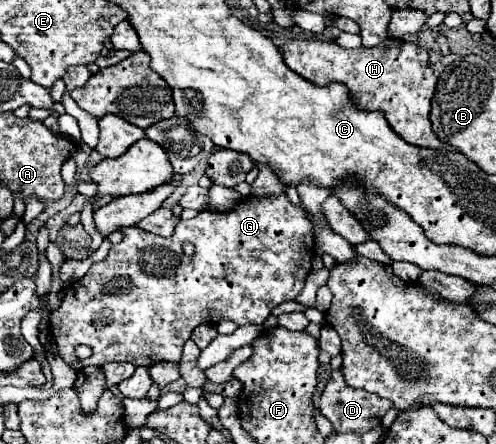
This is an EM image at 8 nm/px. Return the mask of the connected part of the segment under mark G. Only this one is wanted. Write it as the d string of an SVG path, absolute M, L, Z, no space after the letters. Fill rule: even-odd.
M280 194L280 196L268 196L268 198L256 198L256 196L248 196L244 198L234 210L228 210L228 212L210 212L210 210L202 210L198 212L198 216L190 218L190 220L180 220L174 234L170 238L162 238L158 234L152 234L152 232L146 232L138 226L124 226L120 228L120 232L124 234L122 242L114 244L108 252L108 256L94 264L90 268L90 272L84 274L84 278L68 284L66 288L66 294L60 302L60 306L56 310L50 312L50 326L48 326L48 332L52 334L54 342L56 342L56 348L58 348L58 356L66 362L66 364L82 364L82 366L104 366L104 364L110 364L110 362L120 362L120 360L126 360L126 362L132 362L134 366L152 366L156 362L180 362L180 356L182 356L182 346L184 342L190 338L192 330L200 324L218 324L222 320L232 320L236 322L238 326L246 326L246 324L264 324L264 320L270 316L272 308L278 306L280 302L286 302L286 300L296 300L296 296L300 294L302 286L304 286L304 280L312 268L312 256L314 256L314 240L312 240L312 222L308 220L308 214L304 208L300 206L294 206L286 194ZM182 244L194 244L196 246L196 252L192 256L186 256L184 250L182 250ZM78 344L88 344L94 352L88 360L78 360L74 356L74 348Z

